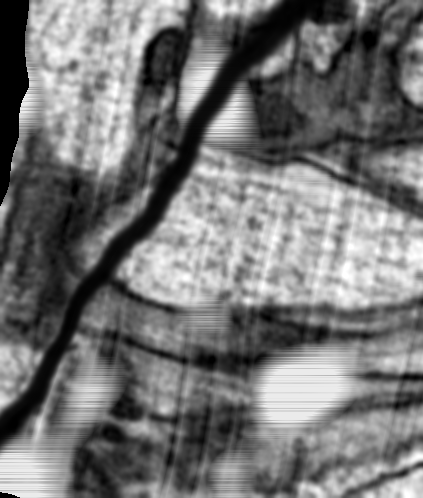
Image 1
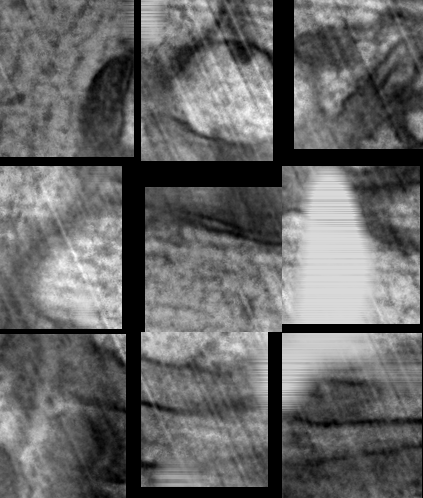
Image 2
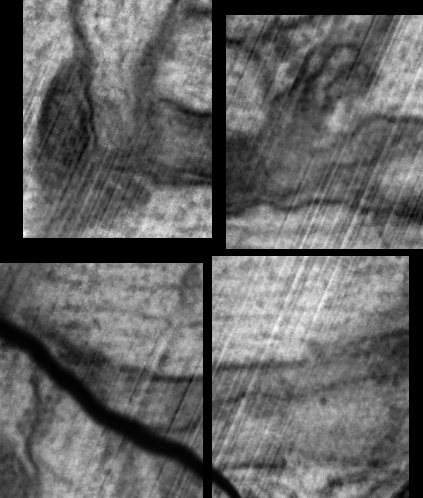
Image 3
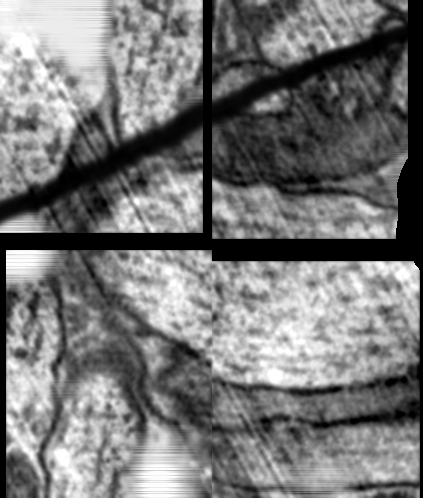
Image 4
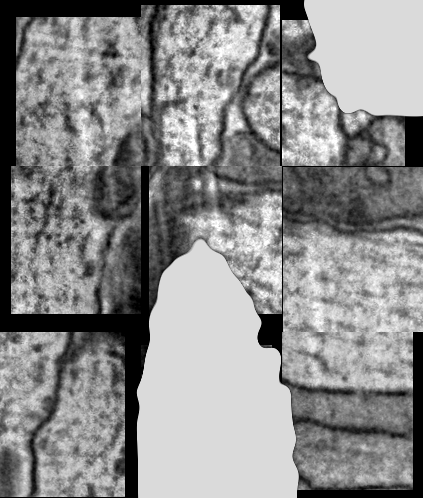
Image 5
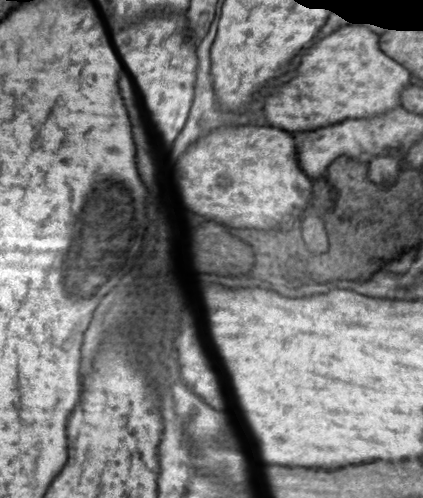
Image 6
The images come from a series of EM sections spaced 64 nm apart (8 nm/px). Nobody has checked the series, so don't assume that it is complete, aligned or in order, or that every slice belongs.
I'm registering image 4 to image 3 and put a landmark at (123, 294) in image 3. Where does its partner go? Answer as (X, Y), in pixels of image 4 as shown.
(171, 271)

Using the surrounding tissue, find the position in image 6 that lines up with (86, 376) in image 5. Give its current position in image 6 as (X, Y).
(93, 435)

